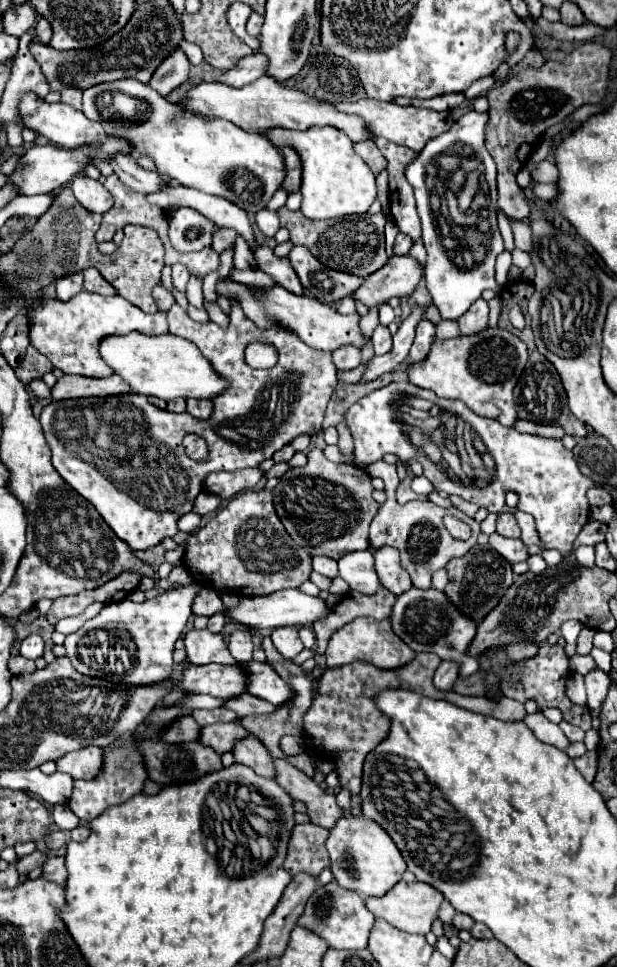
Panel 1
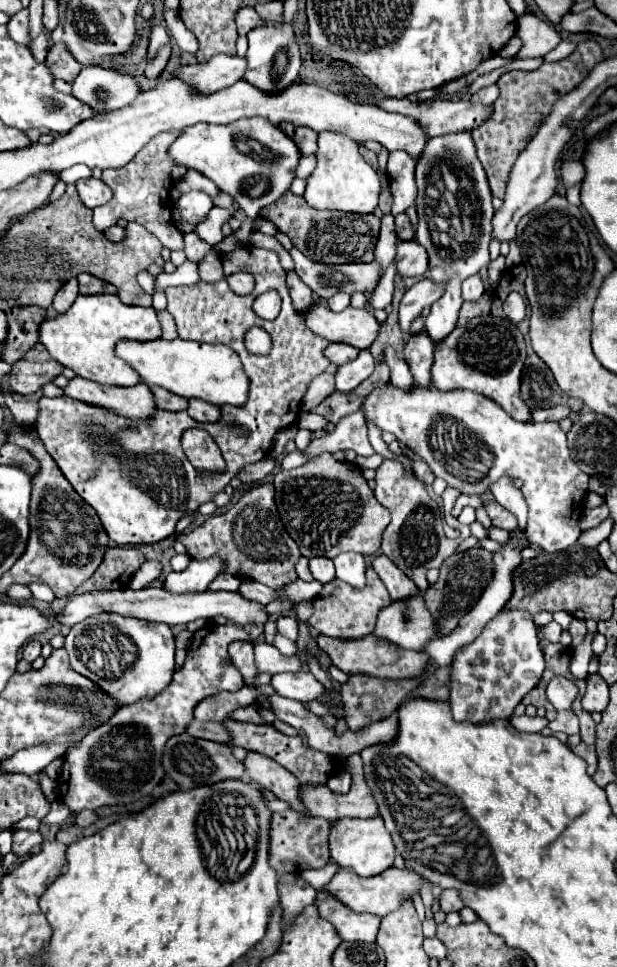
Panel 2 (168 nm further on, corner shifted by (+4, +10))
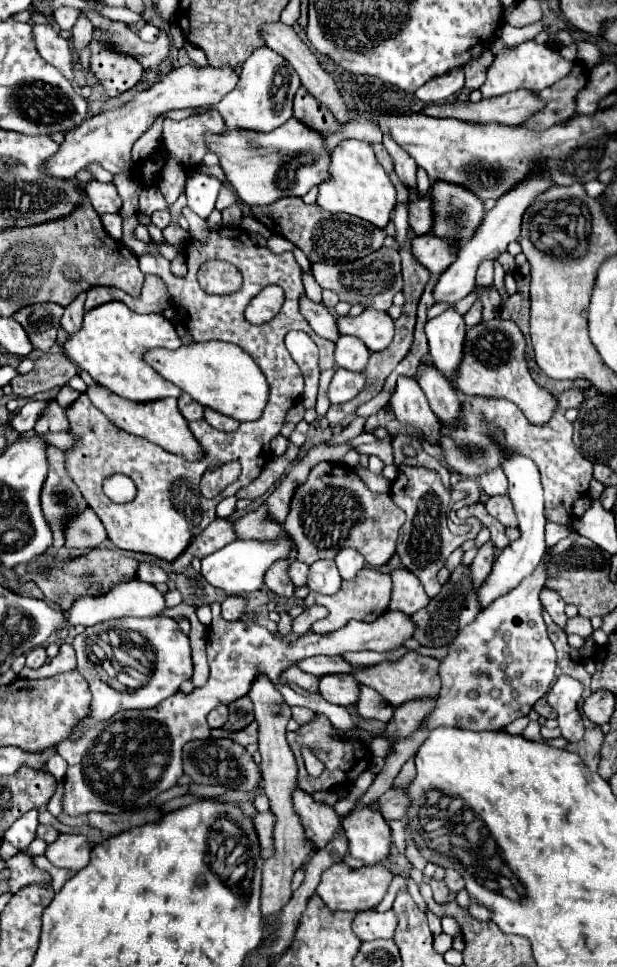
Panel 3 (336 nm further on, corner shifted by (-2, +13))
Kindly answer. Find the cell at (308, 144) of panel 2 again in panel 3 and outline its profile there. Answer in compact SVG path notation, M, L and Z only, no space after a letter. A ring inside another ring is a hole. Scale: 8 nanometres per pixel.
M300 88L294 96L294 118L302 120L304 124L308 124L324 136L340 128L338 124L334 124L330 110L326 110L318 100L314 100L314 96L306 88Z

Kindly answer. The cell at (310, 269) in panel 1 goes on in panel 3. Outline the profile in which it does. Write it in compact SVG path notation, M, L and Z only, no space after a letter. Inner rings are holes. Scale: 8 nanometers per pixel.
M382 246L374 254L354 260L350 264L312 264L312 276L322 288L330 288L338 294L342 302L348 302L350 306L362 304L366 308L382 310L386 312L392 306L392 298L396 292L402 292L402 274L400 274L400 254L396 248Z

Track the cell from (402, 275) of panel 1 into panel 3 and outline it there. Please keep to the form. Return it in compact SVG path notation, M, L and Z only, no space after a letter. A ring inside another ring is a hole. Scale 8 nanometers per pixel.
M434 234L416 236L412 240L414 258L418 258L418 262L424 264L432 274L442 274L456 260L458 250L458 244L446 244L444 238Z

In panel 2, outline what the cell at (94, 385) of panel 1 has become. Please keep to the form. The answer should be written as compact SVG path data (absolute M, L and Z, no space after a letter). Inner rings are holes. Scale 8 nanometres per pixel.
M74 377L64 387L64 395L92 405L108 407L112 411L118 411L118 415L138 421L146 419L148 415L152 415L152 411L156 411L152 393L144 383L138 383L134 387L114 387L88 381L84 377Z

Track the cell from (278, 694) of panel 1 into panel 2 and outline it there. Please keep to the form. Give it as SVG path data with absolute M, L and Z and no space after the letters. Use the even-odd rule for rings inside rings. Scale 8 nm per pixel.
M278 673L272 675L270 685L278 695L296 699L300 703L314 701L324 693L322 683L318 683L312 673Z

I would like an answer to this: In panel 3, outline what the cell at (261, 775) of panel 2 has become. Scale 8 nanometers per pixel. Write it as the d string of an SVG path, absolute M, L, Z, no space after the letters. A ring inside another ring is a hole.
M300 788L294 792L292 800L294 800L294 810L302 818L306 836L314 842L316 850L324 848L334 838L334 834L338 834L340 818L330 806L314 802L312 796L308 792L302 792Z

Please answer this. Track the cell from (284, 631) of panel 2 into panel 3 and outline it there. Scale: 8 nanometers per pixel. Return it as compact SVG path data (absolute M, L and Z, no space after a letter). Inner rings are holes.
M310 606L310 608L306 608L298 618L294 618L294 632L296 632L298 636L302 636L302 634L306 634L306 632L310 630L310 626L312 626L316 620L326 618L326 616L328 616L328 610L326 610L326 608L322 608L322 606Z

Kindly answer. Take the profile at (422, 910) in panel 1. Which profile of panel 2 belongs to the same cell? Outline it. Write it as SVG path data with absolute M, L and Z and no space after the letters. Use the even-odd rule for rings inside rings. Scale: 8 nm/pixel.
M390 867L386 869L384 873L376 875L376 877L358 877L358 875L352 875L352 871L338 871L332 881L326 885L326 891L330 891L332 895L336 895L342 903L346 903L352 911L356 913L372 913L372 915L378 915L378 917L384 917L388 915L390 911L396 911L400 909L402 903L406 901L412 901L412 895L414 893L420 893L424 885L424 877L420 877L418 873L410 871L410 869L396 869L396 867Z

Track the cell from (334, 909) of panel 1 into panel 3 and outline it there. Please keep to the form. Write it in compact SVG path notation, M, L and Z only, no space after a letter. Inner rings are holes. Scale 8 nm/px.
M394 910L388 912L372 912L372 914L358 914L352 922L354 934L360 940L376 940L376 938L392 938L398 926L398 918Z

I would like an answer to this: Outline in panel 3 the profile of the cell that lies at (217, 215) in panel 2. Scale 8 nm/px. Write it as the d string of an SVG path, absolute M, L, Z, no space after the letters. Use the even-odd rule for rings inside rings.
M224 186L224 188L220 190L220 194L218 194L216 208L218 208L218 210L224 210L226 206L230 206L230 204L234 204L234 202L236 202L236 194L234 194L228 186Z

